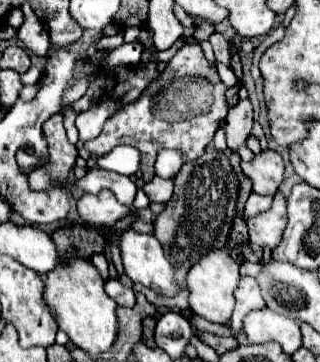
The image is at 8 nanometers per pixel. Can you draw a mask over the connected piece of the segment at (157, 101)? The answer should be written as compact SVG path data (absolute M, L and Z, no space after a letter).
M187 43L173 55L165 71L141 93L141 97L109 117L101 135L85 141L85 147L97 155L105 155L121 143L137 147L141 151L143 179L151 181L159 149L179 149L187 161L203 155L229 111L225 93L227 87L221 83L215 63L205 59L199 43Z

